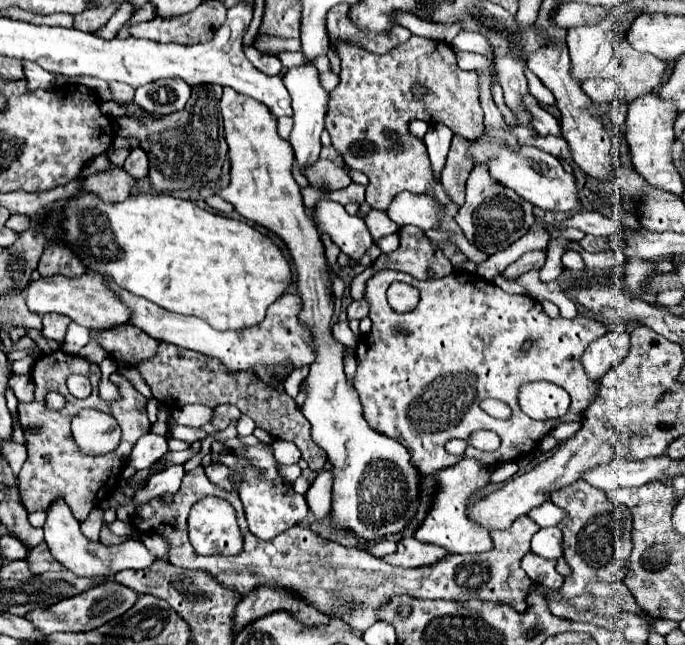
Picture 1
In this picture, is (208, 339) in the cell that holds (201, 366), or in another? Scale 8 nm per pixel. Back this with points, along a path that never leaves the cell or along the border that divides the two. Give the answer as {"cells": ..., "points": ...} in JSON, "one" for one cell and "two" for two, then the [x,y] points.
{"cells":"two","points":[[158,342],[170,343],[183,349],[198,351],[207,357],[217,359],[228,372],[245,372],[255,377]]}

